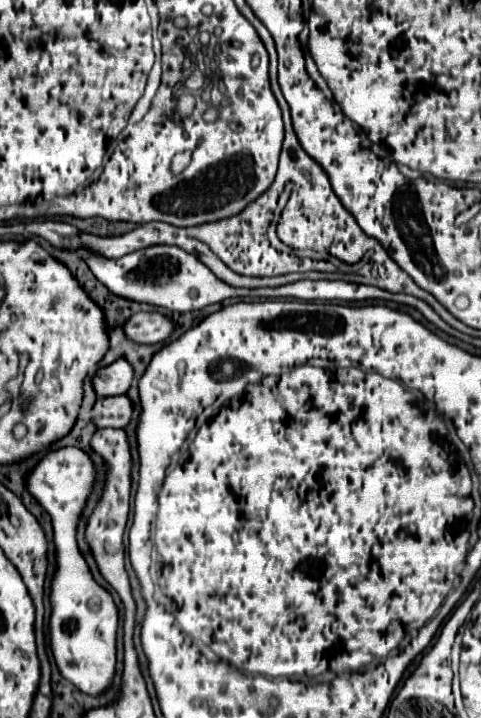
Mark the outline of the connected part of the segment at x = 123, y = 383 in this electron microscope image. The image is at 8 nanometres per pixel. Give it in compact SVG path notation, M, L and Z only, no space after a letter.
M120 359L108 365L104 371L94 375L94 389L98 397L112 397L112 395L126 395L134 379L134 369L128 361Z

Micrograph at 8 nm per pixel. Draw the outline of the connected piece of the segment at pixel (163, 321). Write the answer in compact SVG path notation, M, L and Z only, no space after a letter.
M136 313L128 319L124 331L136 343L162 343L174 333L174 323L162 313Z

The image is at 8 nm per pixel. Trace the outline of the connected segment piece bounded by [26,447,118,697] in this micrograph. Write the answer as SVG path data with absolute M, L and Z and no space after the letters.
M62 447L48 453L36 469L28 475L28 491L50 513L56 543L58 569L52 581L52 617L50 639L56 665L60 673L74 683L82 693L100 697L116 673L116 633L118 633L118 605L112 595L94 581L90 567L78 547L76 527L80 515L92 495L96 467L90 453L78 447Z

